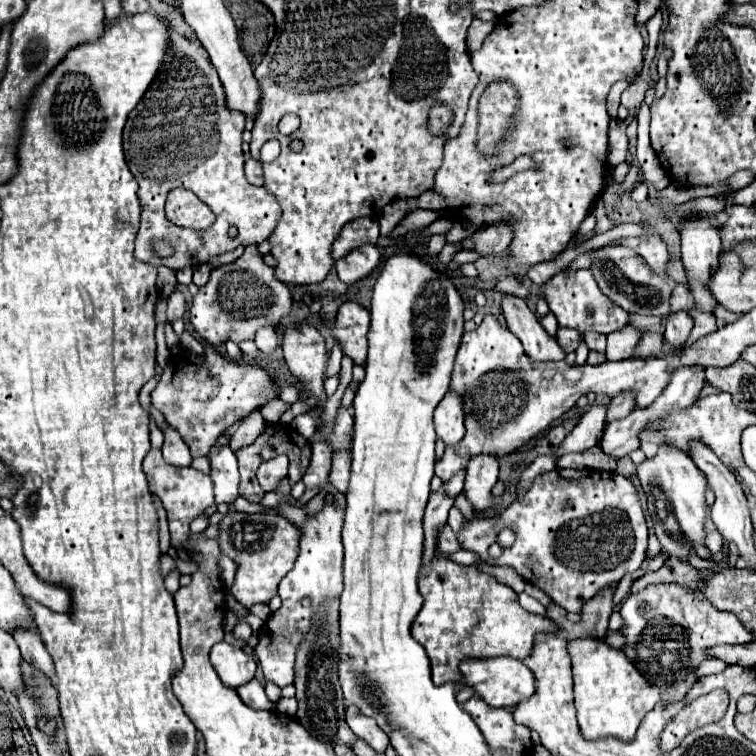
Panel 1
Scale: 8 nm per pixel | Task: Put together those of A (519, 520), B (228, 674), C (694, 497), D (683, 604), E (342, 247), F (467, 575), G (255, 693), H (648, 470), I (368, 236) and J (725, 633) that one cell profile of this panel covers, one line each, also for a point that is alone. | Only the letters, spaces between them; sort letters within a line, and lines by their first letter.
A
B
C H
D J
E I
F
G

